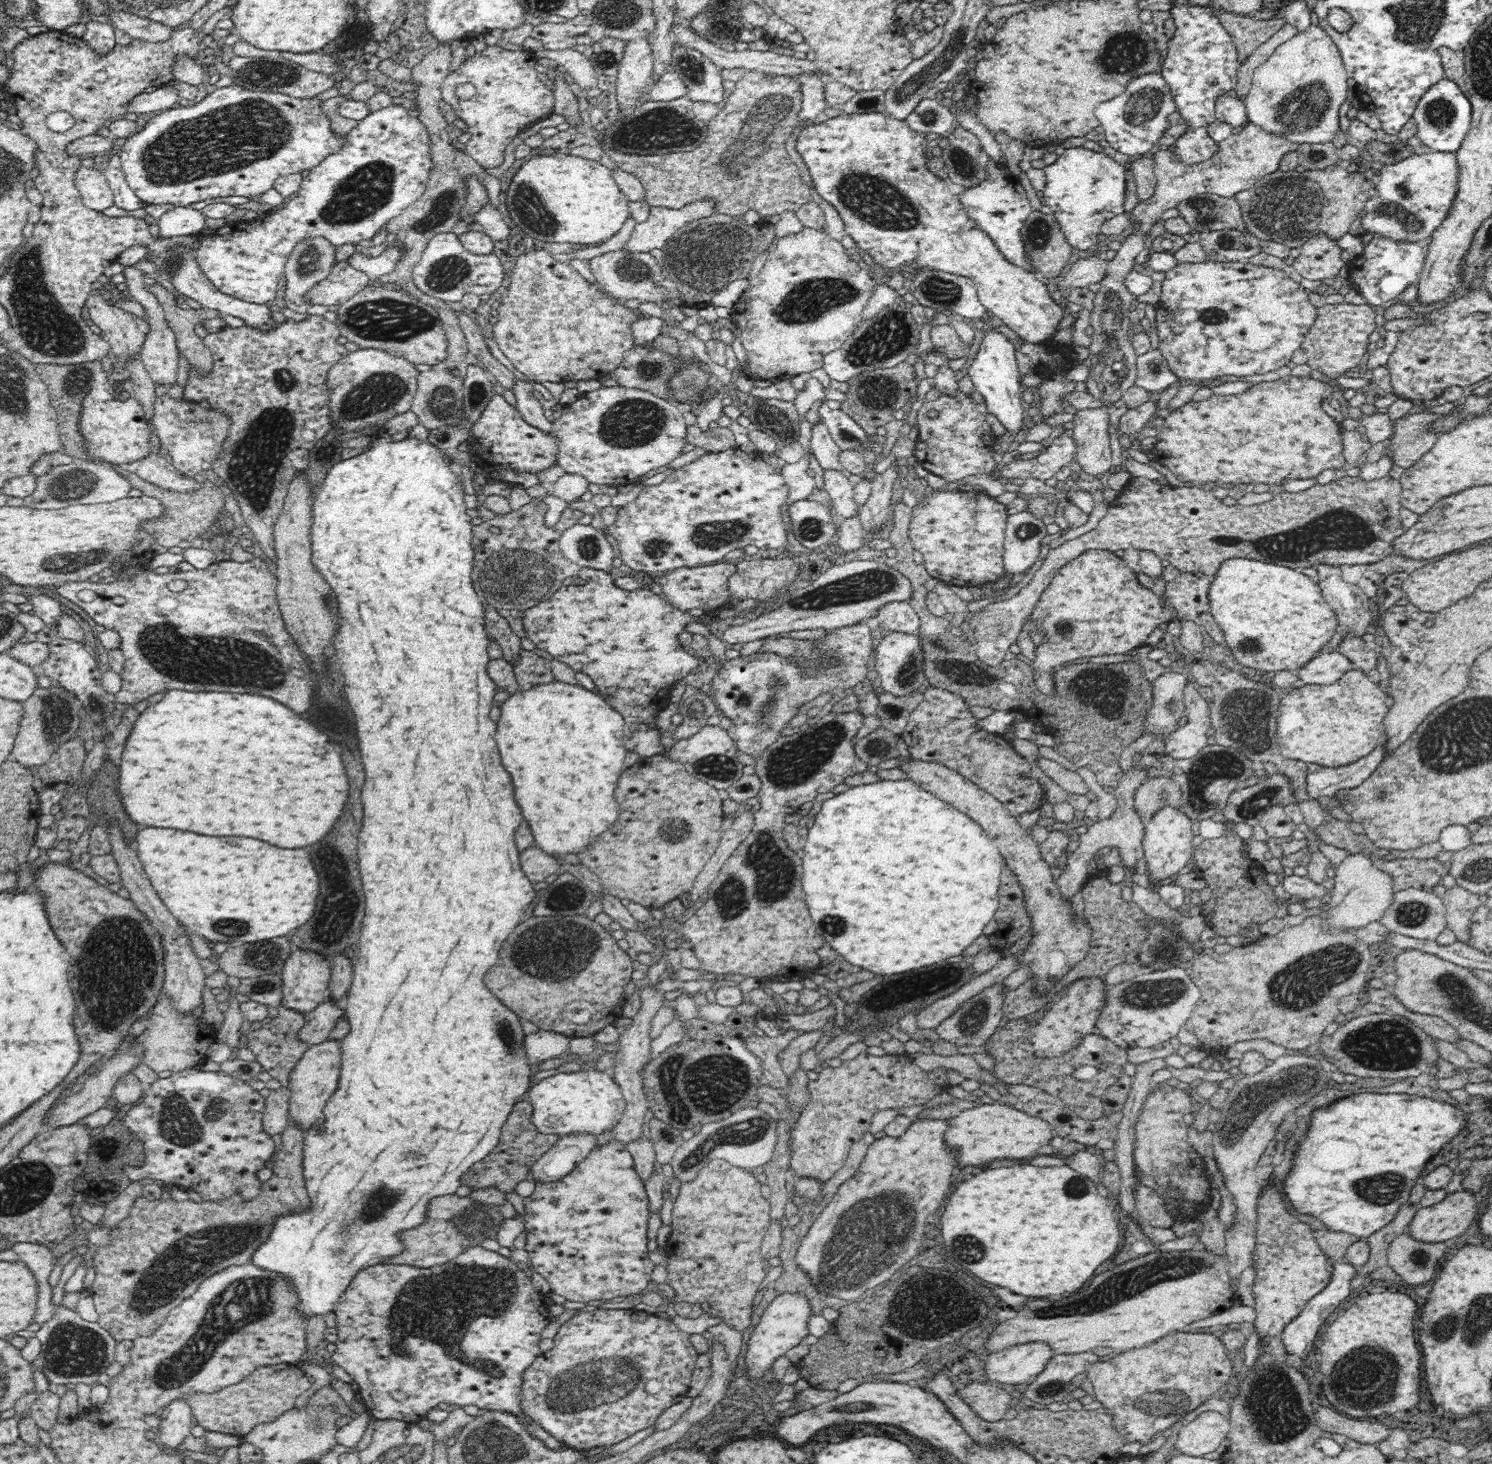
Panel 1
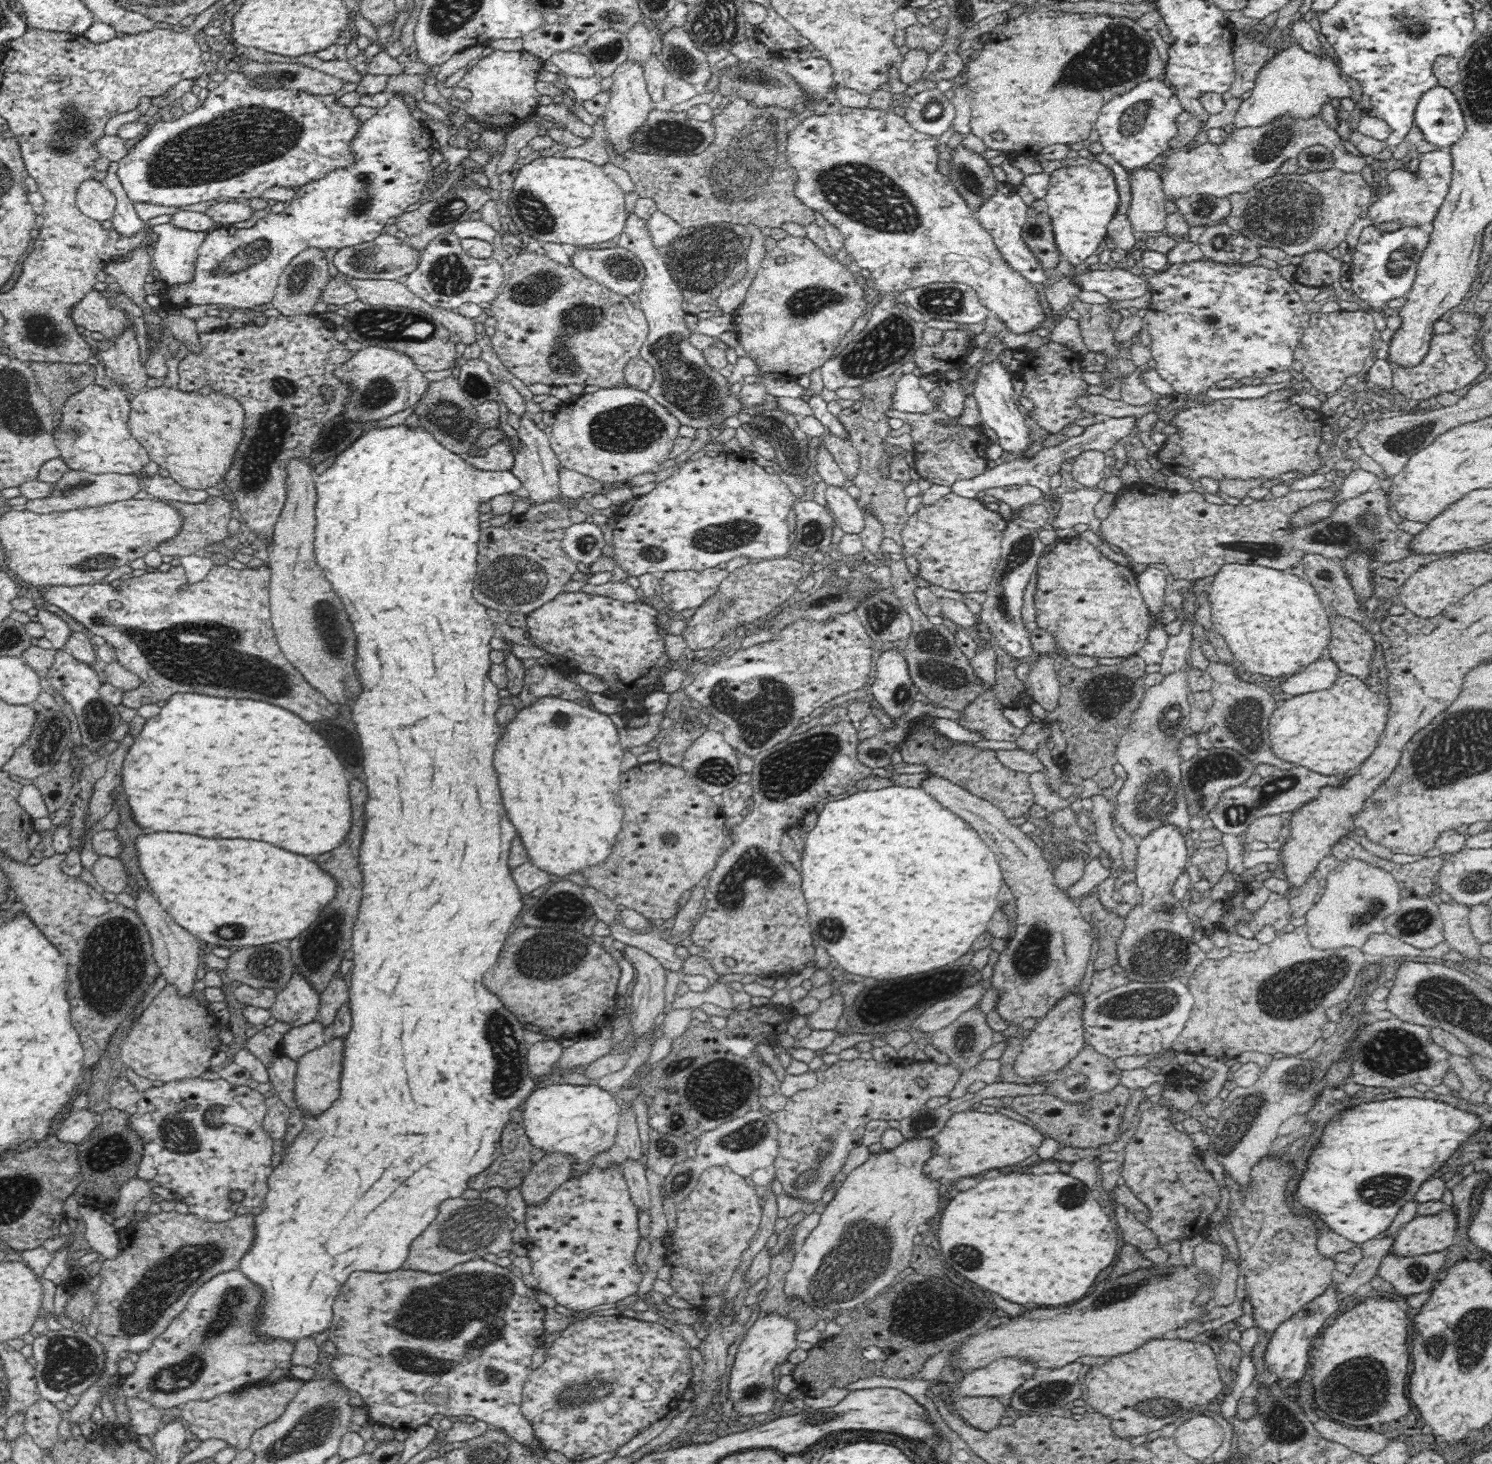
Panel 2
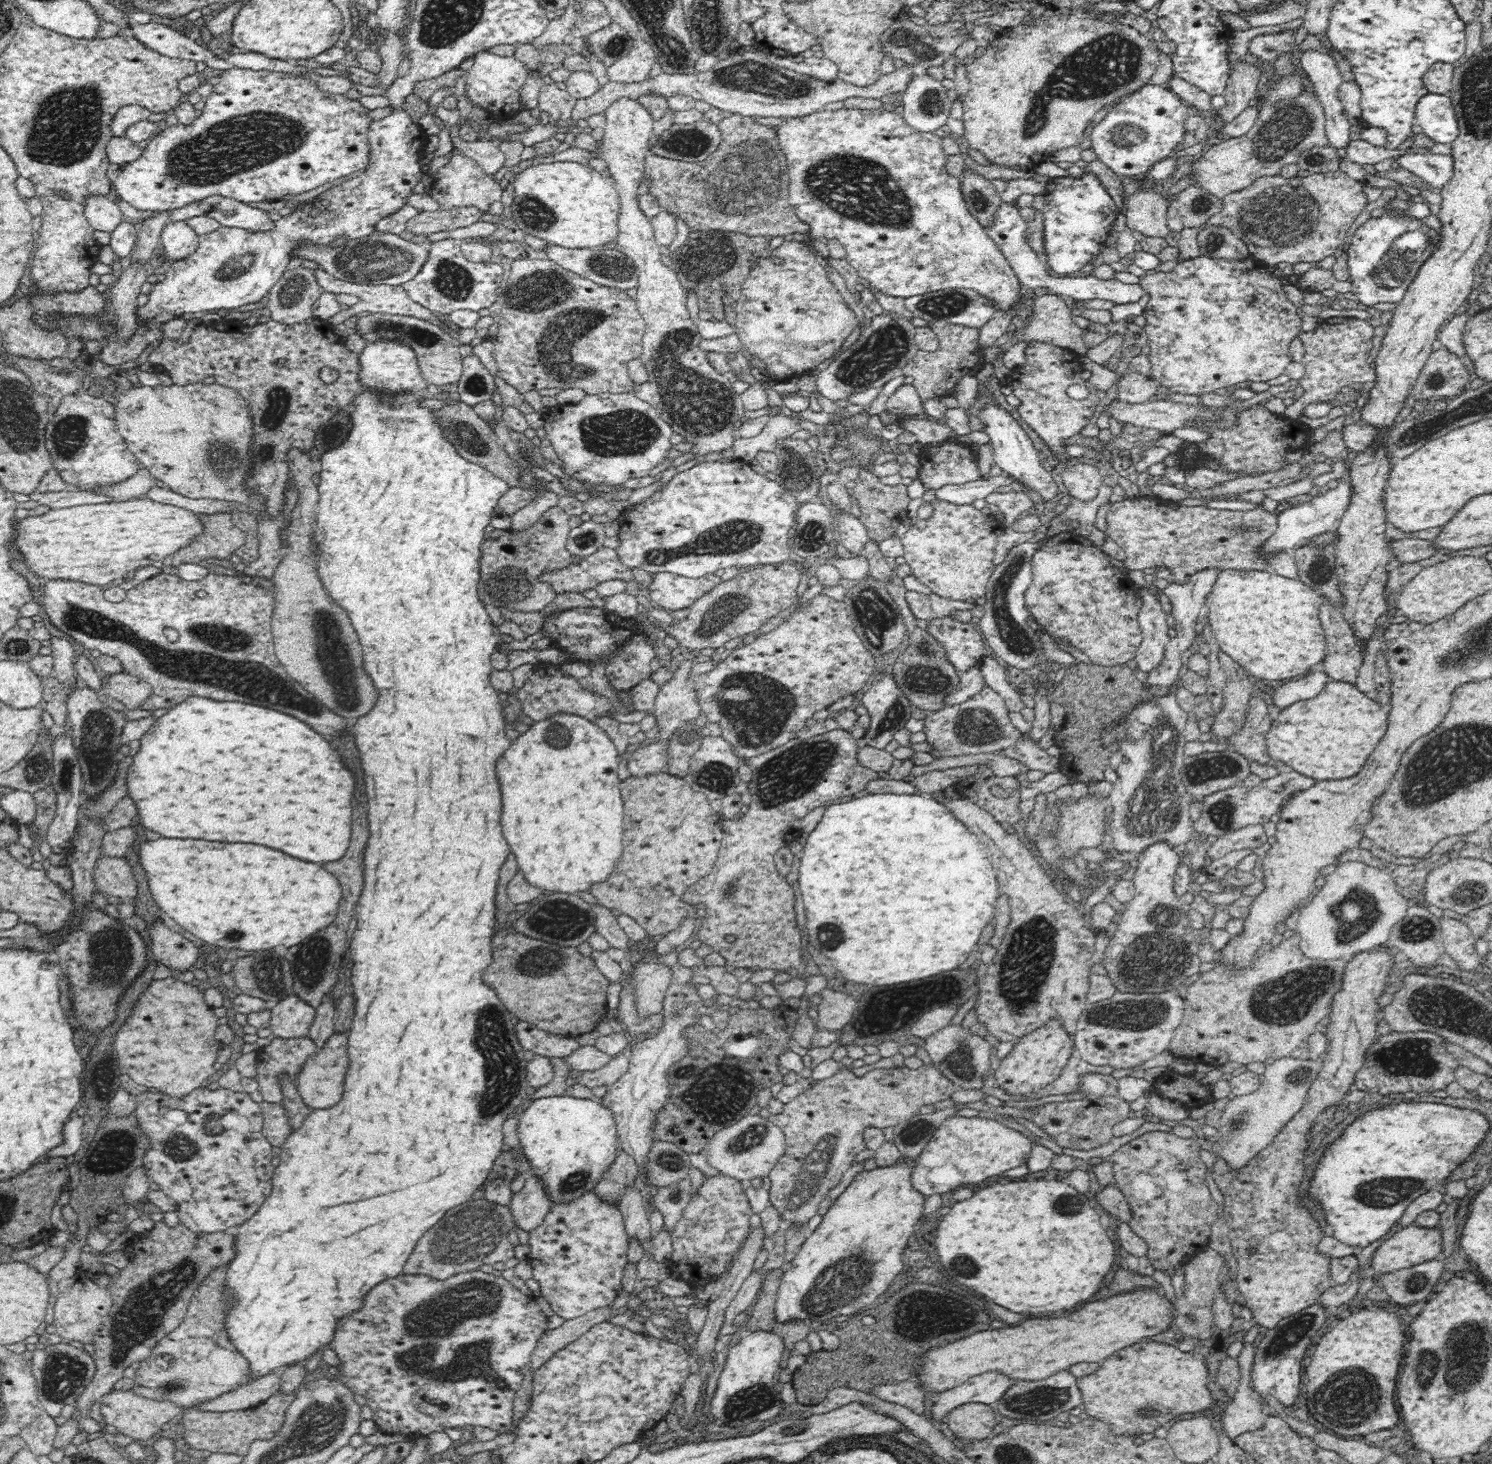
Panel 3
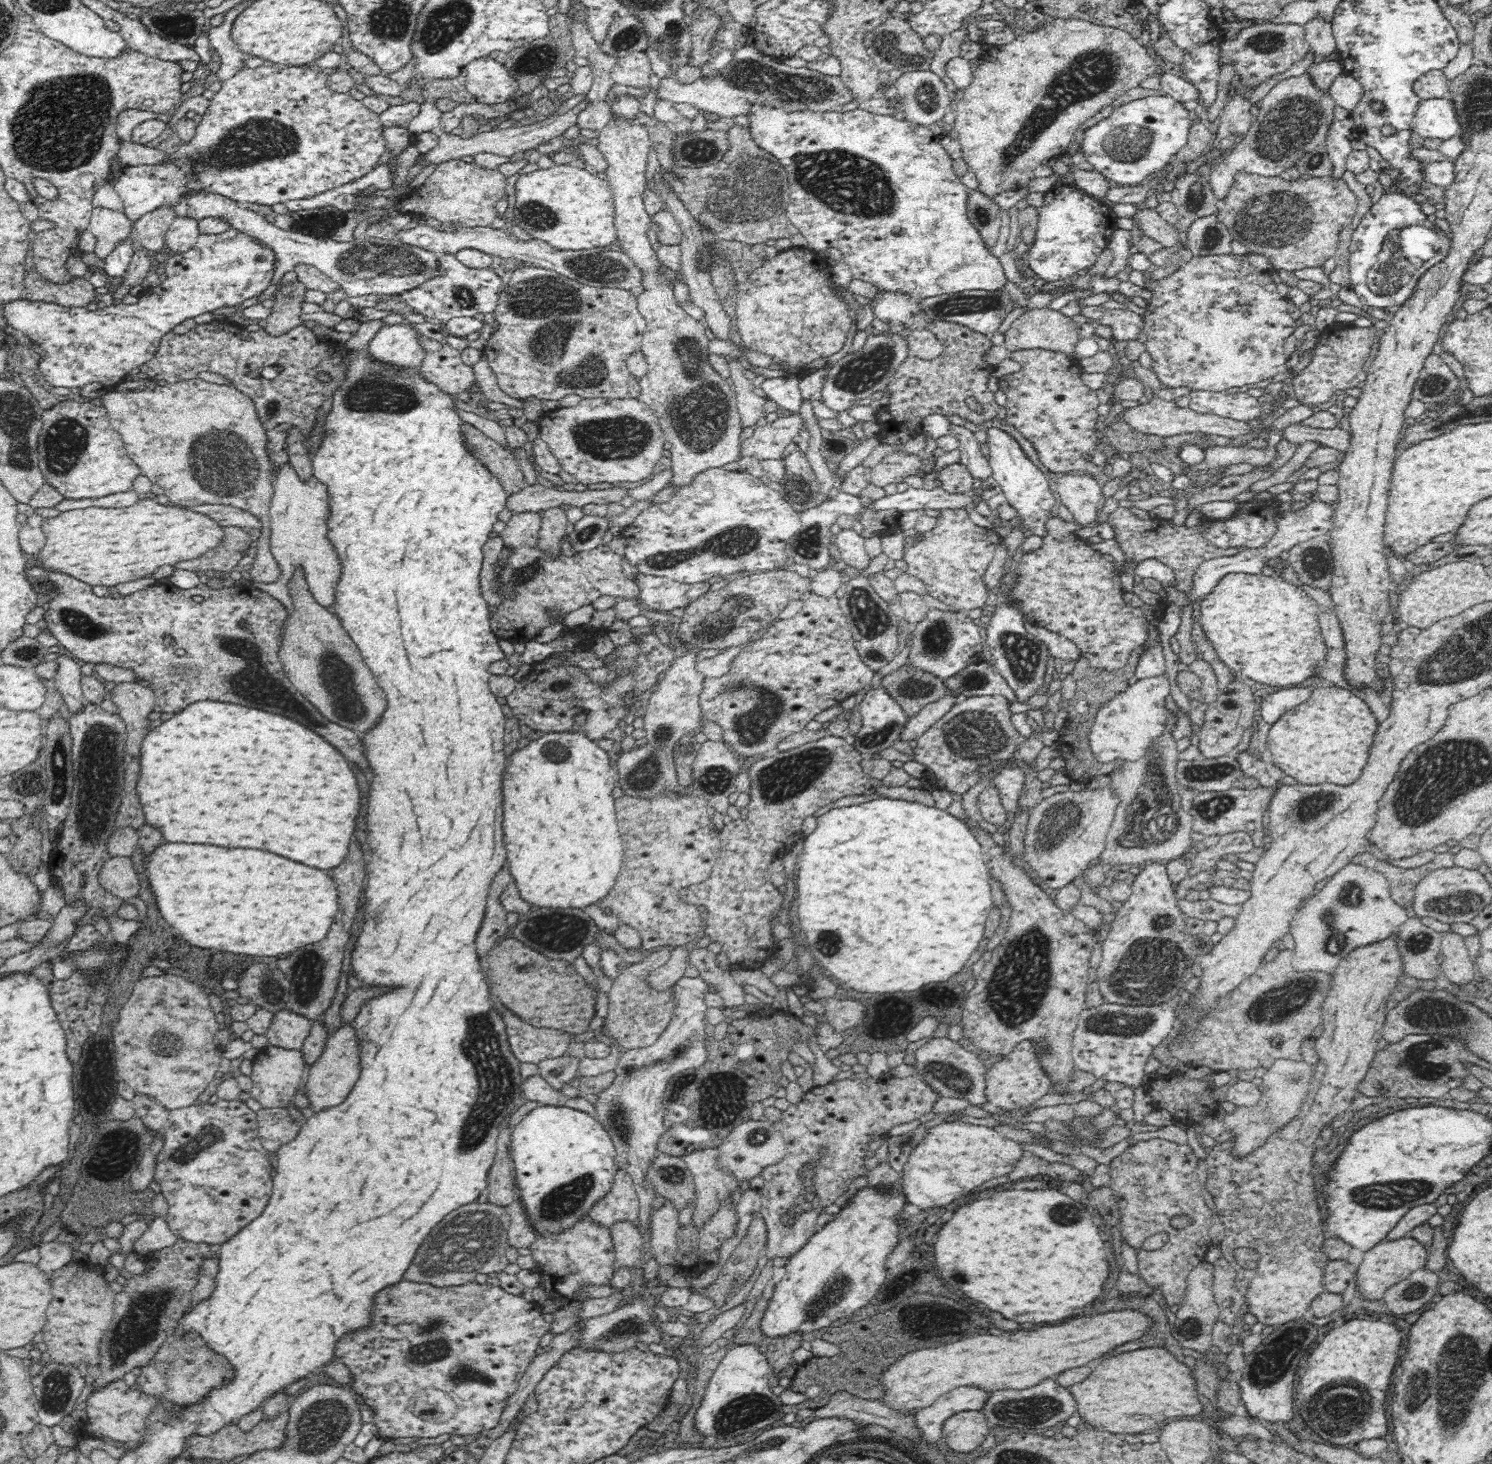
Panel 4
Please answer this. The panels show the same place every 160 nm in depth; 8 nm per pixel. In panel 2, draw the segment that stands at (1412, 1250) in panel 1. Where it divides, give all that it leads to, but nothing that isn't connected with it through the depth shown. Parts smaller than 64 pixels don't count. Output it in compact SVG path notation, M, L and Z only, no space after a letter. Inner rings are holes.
M1433 1252L1413 1257L1396 1257L1388 1254L1378 1268L1378 1275L1392 1284L1404 1297L1430 1292L1441 1277L1445 1252Z

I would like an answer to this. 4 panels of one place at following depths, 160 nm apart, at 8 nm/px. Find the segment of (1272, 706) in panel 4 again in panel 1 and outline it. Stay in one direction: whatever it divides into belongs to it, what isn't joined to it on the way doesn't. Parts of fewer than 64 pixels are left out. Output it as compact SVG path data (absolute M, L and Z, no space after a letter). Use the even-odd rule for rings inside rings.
M1340 652L1318 653L1296 673L1304 685L1329 685L1342 678L1351 668L1350 660Z

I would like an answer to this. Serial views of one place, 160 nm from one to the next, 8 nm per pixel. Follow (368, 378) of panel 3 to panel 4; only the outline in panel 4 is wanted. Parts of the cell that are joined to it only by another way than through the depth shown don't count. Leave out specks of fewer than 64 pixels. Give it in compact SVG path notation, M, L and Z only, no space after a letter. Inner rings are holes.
M386 324L376 333L369 342L369 352L374 359L386 364L396 365L402 368L418 369L426 356L424 347L420 345L420 333L412 324Z

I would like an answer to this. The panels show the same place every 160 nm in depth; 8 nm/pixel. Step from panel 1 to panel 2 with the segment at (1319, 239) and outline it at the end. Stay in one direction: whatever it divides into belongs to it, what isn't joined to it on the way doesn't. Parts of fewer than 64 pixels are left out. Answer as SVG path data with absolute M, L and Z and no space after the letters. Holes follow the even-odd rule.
M1324 251L1306 253L1301 257L1302 262L1297 266L1298 270L1293 274L1292 281L1300 282L1304 286L1320 288L1340 280L1342 274L1340 266L1343 261L1330 257L1330 254Z

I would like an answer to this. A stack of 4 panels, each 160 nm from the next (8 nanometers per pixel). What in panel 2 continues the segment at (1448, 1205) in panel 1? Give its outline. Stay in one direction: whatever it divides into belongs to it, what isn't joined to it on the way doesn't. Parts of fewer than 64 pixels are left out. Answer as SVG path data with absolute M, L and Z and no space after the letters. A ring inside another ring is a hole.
M1451 1206L1447 1211L1432 1216L1415 1216L1410 1222L1403 1225L1392 1237L1390 1253L1396 1257L1413 1257L1433 1252L1446 1252L1448 1246L1454 1244L1456 1234L1456 1215Z

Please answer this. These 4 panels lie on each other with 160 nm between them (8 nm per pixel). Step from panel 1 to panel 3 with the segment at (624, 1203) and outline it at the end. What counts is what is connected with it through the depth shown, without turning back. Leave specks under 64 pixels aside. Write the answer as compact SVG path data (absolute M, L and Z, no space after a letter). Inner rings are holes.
M589 1192L588 1194L583 1194L577 1201L552 1205L544 1222L538 1226L537 1229L529 1232L528 1260L530 1260L530 1266L533 1270L533 1286L535 1287L536 1292L546 1299L546 1302L548 1302L552 1311L554 1311L558 1317L562 1317L565 1321L576 1319L597 1308L611 1306L614 1299L621 1295L620 1282L622 1282L623 1272L627 1267L626 1256L629 1247L628 1235L626 1235L626 1229L624 1229L623 1224L624 1219L622 1219L622 1213L618 1210L618 1206L610 1205L610 1203L606 1203L606 1201L602 1201L602 1199L598 1198L596 1193Z

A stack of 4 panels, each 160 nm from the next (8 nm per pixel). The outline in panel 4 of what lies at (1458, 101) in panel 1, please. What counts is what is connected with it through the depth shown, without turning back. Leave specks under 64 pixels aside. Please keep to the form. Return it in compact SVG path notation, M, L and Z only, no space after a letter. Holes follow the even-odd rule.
M1450 97L1421 100L1413 118L1415 132L1426 138L1446 140L1460 132L1456 109Z

